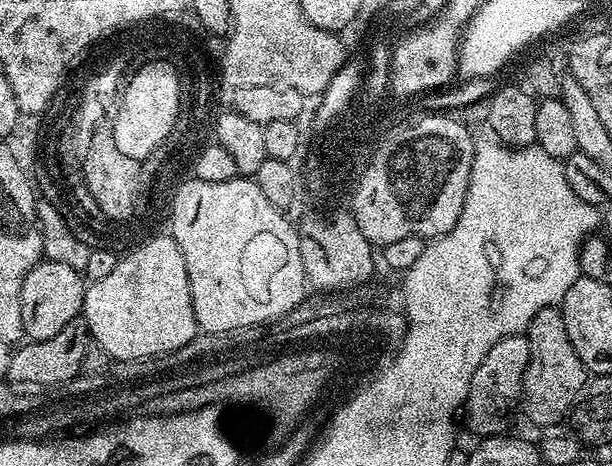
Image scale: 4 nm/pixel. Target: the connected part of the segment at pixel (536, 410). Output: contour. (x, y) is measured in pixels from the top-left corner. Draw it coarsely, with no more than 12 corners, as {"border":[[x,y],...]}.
{"border":[[560,307],[527,329],[520,407],[541,428],[564,421],[587,379]]}

